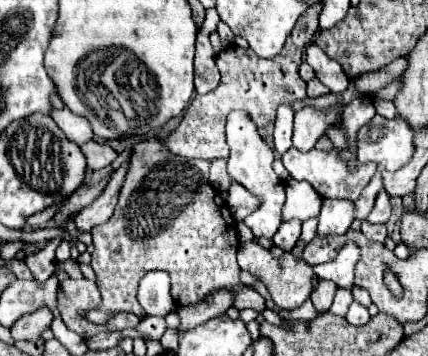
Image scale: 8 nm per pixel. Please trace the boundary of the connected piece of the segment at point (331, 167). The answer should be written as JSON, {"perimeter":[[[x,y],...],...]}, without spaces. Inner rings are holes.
{"perimeter":[[[290,148],[286,154],[282,154],[282,162],[284,168],[290,172],[290,176],[294,180],[306,180],[314,186],[314,190],[322,196],[322,198],[338,198],[338,200],[356,200],[362,192],[362,188],[370,182],[370,178],[376,174],[376,166],[374,164],[364,164],[358,166],[358,170],[354,174],[348,172],[346,164],[340,160],[338,152],[320,152],[320,150],[310,150],[310,152],[300,152],[296,148]]]}

